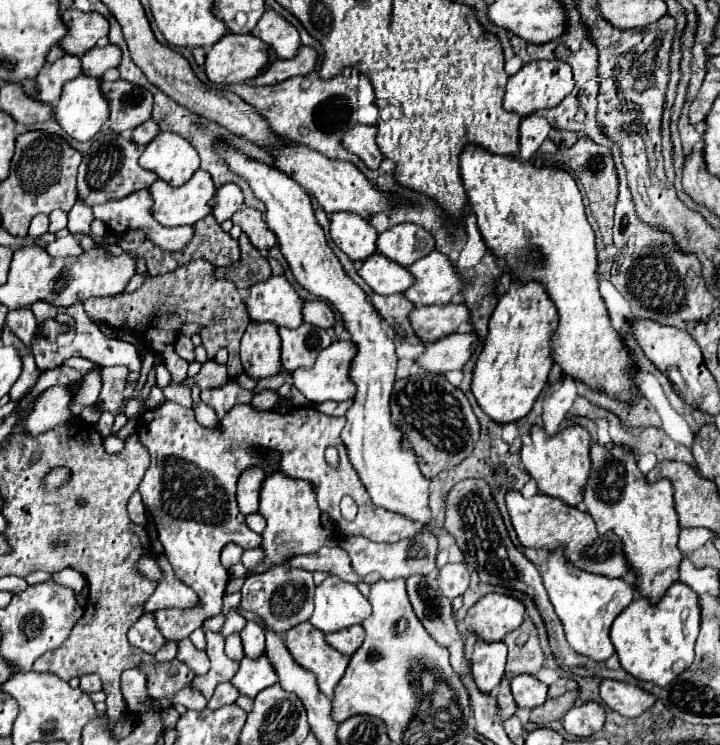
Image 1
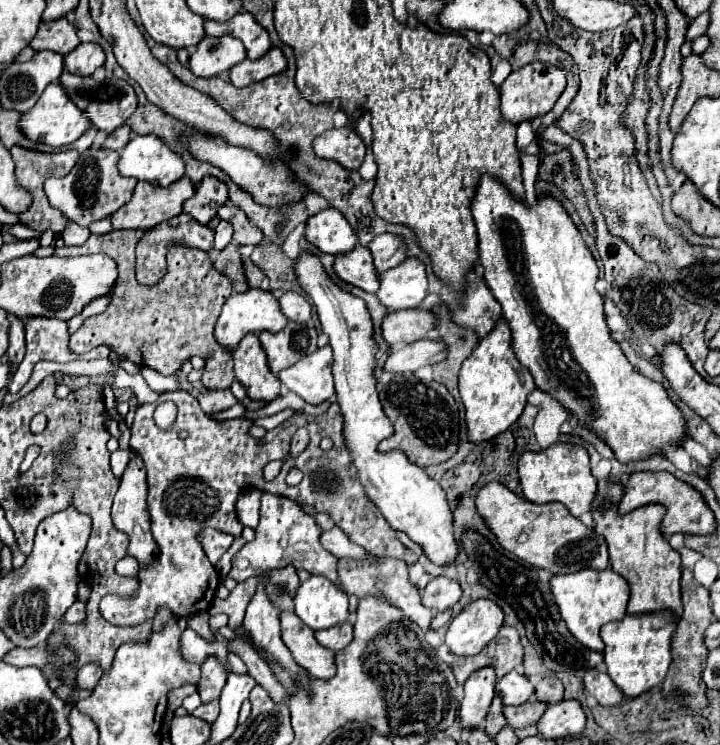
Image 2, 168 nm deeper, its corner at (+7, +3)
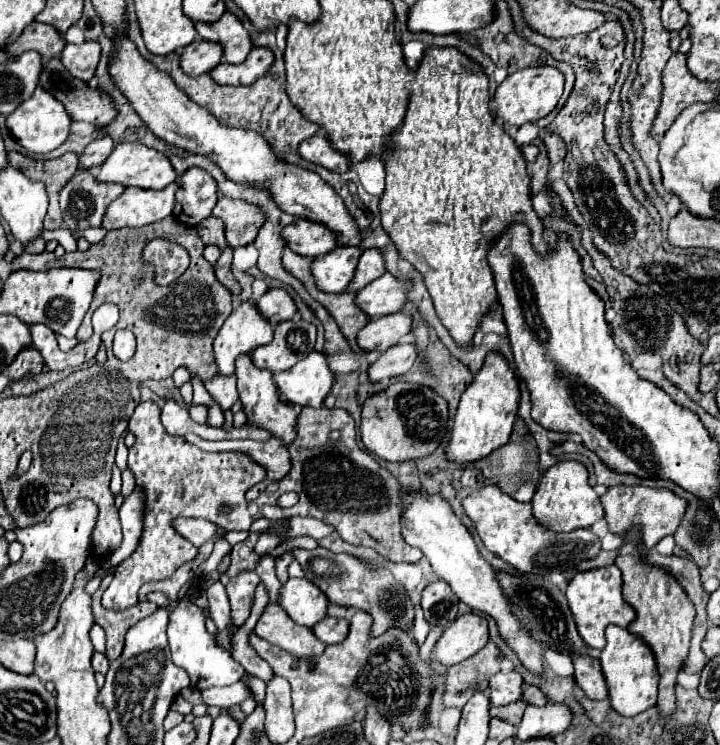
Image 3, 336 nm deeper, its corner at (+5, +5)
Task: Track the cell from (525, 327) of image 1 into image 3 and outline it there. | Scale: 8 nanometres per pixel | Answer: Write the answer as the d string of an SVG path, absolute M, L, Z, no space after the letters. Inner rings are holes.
M498 353L486 357L484 367L474 377L466 393L462 393L458 411L454 415L450 443L446 447L446 459L456 465L464 465L484 459L500 445L506 445L514 427L514 419L518 415L518 397L518 379L514 377L514 371L508 367L506 359Z

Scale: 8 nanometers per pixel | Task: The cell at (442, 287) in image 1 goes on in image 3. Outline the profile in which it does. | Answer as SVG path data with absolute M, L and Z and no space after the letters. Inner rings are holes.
M384 273L370 285L356 293L356 305L370 317L384 317L402 311L410 283L398 281L394 275Z

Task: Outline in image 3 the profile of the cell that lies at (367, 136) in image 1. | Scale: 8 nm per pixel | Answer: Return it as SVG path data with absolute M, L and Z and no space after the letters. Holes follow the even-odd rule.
M322 129L314 137L300 143L298 155L302 159L306 159L310 163L318 163L318 165L322 165L322 167L326 167L328 171L334 171L334 173L346 173L350 169L350 163L348 163L346 155L340 155L330 145L330 141L326 139Z

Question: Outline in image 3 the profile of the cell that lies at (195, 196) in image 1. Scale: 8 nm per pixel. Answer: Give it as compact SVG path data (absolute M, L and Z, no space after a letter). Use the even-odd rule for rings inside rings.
M170 183L160 191L148 189L126 189L118 199L114 199L102 219L102 227L106 231L122 229L122 227L144 227L164 217L172 215L174 209L174 193L178 185Z

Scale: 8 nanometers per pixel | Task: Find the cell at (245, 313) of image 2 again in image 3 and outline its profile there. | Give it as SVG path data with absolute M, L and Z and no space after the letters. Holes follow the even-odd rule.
M242 303L224 321L220 333L214 339L214 361L218 365L218 373L232 375L238 355L252 353L256 347L270 343L272 337L272 325L254 313L252 303Z

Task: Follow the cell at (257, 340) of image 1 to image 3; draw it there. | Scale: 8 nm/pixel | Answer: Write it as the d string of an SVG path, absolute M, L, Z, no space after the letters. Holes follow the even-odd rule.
M242 355L236 359L236 377L238 377L238 393L240 393L240 401L242 401L242 411L246 413L246 423L270 431L286 447L292 445L292 441L296 439L298 413L292 409L292 405L282 405L278 401L278 393L274 393L272 375L254 367L254 363L250 361L250 355Z

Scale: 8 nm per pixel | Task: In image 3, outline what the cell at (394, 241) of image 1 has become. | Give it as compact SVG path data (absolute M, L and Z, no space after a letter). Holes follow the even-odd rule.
M366 249L358 261L354 279L350 281L350 285L344 289L344 293L356 293L362 287L366 287L370 281L378 279L382 273L386 271L384 267L384 259L382 253L378 249Z

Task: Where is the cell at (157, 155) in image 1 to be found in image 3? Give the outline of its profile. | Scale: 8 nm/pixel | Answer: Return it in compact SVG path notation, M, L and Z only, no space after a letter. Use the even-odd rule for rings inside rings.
M118 143L110 157L96 171L96 181L100 183L120 183L124 187L140 187L140 189L162 189L176 181L176 171L172 169L168 157L156 149L148 149L144 143Z

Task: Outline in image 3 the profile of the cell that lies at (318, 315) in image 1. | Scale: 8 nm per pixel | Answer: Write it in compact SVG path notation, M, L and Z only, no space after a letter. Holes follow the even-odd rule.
M268 289L258 301L254 301L258 313L272 325L296 315L296 305L284 289Z

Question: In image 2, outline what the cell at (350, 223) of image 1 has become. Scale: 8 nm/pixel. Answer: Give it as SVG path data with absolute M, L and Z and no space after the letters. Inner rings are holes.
M328 207L312 215L306 223L306 239L314 243L320 251L340 255L356 247L358 237L344 215L338 209Z

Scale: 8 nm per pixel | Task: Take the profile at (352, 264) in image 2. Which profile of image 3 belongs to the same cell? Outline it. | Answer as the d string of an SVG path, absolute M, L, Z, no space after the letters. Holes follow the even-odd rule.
M334 247L326 255L316 257L314 263L312 263L312 267L310 267L316 287L322 293L342 293L342 289L346 289L346 285L350 283L350 277L354 275L354 265L358 263L360 255L362 255L362 251L354 249L354 247Z

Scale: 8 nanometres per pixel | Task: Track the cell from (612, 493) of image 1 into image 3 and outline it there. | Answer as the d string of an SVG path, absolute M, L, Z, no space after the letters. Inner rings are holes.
M638 529L630 531L624 537L624 541L626 543L620 549L616 565L622 571L624 599L636 611L636 621L630 623L628 631L634 633L638 639L642 639L656 657L656 665L658 665L658 673L660 673L656 707L662 717L668 717L676 711L676 695L674 695L676 675L682 671L682 665L688 657L690 639L692 639L692 621L694 621L696 613L694 613L694 605L690 605L690 599L686 597L684 589L678 585L678 581L674 577L670 577L664 569L650 567L648 563L642 561L640 553L636 549L636 541L640 541Z

